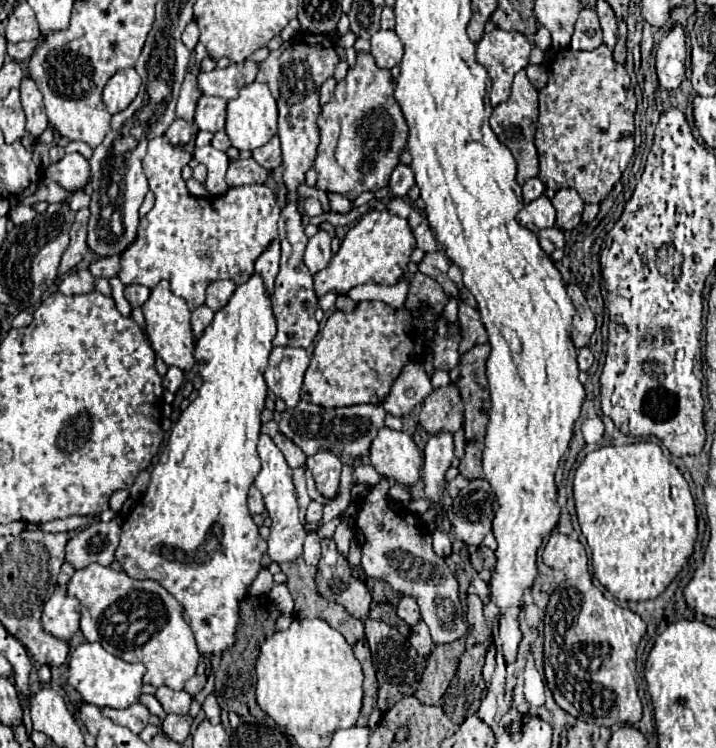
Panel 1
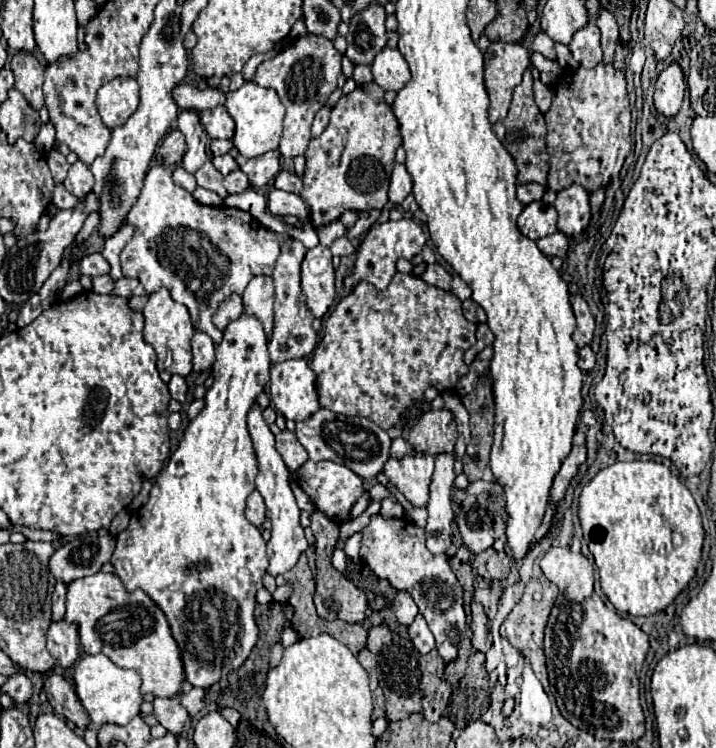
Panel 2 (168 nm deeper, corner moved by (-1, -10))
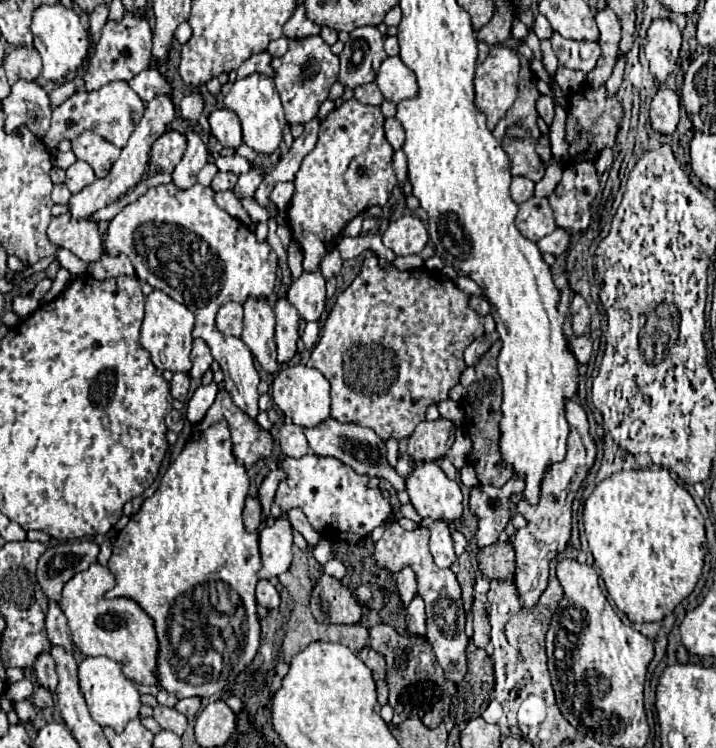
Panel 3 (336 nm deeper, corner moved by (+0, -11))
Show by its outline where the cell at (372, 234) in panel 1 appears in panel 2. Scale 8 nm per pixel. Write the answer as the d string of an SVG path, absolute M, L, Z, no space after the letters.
M401 219L401 221L387 221L387 223L379 223L373 225L369 229L369 233L365 235L365 239L359 243L357 249L357 257L355 257L355 265L353 271L343 279L343 285L347 291L355 289L361 281L375 285L379 291L385 291L391 277L397 273L397 261L403 259L413 259L417 253L421 253L423 245L425 245L425 235L421 231L421 227L413 221L413 219Z

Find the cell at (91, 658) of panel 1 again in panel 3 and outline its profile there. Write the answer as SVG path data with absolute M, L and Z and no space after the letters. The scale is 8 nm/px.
M84 658L78 664L78 680L80 680L80 690L86 698L90 716L94 722L98 722L100 726L110 726L116 732L122 732L122 728L126 726L128 720L138 718L140 712L140 694L134 688L134 684L122 674L120 670L122 666L110 658Z

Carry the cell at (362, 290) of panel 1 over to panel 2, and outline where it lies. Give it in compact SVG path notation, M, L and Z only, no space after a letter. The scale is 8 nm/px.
M317 245L307 251L301 265L301 287L311 313L323 317L335 301L335 269L329 247Z

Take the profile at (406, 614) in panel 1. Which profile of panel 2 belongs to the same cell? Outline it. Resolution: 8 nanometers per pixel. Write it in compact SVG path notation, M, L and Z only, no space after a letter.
M403 591L397 593L397 597L393 601L393 611L397 615L397 621L401 625L407 625L407 627L415 621L415 615L419 615L419 609L417 609L415 601L411 599L411 595L403 593Z

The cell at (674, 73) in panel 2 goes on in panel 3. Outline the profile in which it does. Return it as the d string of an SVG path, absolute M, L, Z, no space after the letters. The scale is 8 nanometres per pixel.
M662 86L650 104L650 122L658 134L674 134L678 125L678 94Z

